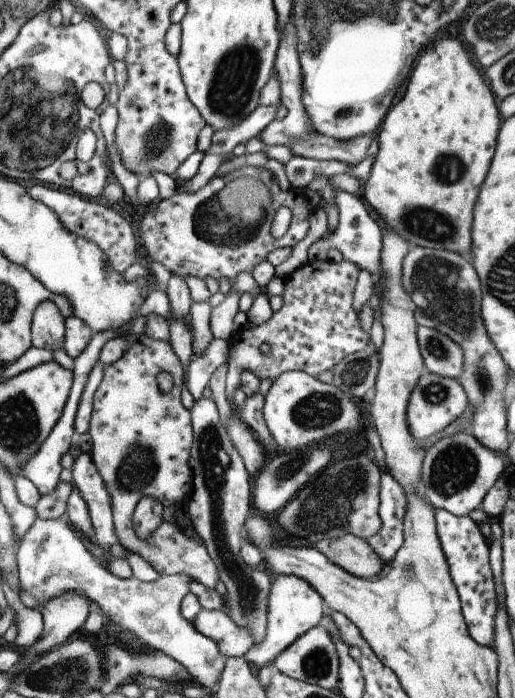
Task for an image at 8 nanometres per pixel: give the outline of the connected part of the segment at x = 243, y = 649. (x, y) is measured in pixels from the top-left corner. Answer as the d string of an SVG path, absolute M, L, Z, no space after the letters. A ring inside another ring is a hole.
M201 610L193 626L203 636L215 640L227 660L245 658L255 646L255 638L249 628L239 626L227 610Z

